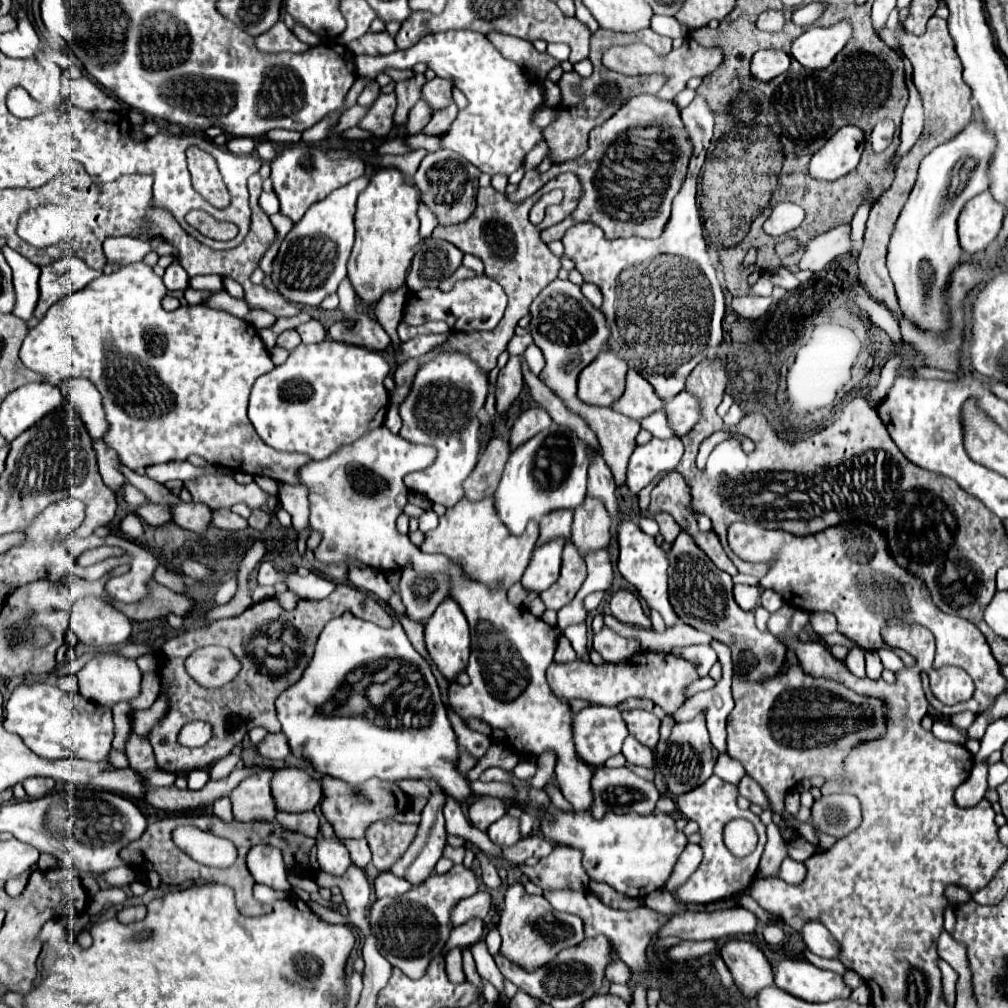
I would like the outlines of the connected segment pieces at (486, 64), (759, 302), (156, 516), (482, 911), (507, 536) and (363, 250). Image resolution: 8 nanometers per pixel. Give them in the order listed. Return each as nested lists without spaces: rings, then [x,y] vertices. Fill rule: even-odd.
[[[446,31],[422,37],[414,47],[394,51],[394,55],[358,55],[356,69],[360,75],[378,75],[388,67],[412,69],[424,61],[438,77],[448,77],[468,99],[466,109],[458,111],[458,117],[444,133],[436,133],[440,147],[456,151],[468,159],[474,167],[488,175],[514,173],[524,157],[544,141],[544,129],[534,125],[534,115],[544,105],[542,85],[524,73],[514,61],[500,55],[482,33],[474,31]]]
[[[744,295],[744,297],[736,297],[732,301],[734,311],[744,317],[744,319],[758,319],[760,315],[764,315],[770,307],[772,299],[770,297],[754,297],[754,295]]]
[[[142,505],[138,509],[138,515],[152,527],[162,527],[164,523],[168,523],[172,519],[172,513],[170,513],[170,507],[164,507],[164,505]]]
[[[476,893],[474,897],[468,897],[464,901],[460,901],[454,911],[452,911],[452,925],[458,927],[470,919],[484,919],[490,911],[490,905],[492,905],[492,897],[488,893]]]
[[[464,497],[456,507],[448,509],[440,517],[440,525],[436,529],[426,533],[426,543],[420,549],[426,551],[426,553],[442,553],[442,555],[454,559],[454,563],[458,563],[470,577],[474,577],[474,579],[478,579],[482,583],[494,585],[494,583],[502,581],[504,587],[512,587],[514,583],[518,583],[522,579],[524,569],[526,569],[526,565],[528,565],[528,561],[532,557],[532,551],[536,547],[538,535],[540,535],[540,531],[538,531],[538,523],[536,521],[530,521],[522,535],[512,535],[508,531],[508,527],[498,517],[498,511],[494,507],[494,497],[486,497],[482,501],[468,501]]]
[[[394,167],[374,173],[356,203],[356,243],[348,263],[348,279],[364,303],[376,303],[384,291],[404,283],[418,235],[418,191]]]

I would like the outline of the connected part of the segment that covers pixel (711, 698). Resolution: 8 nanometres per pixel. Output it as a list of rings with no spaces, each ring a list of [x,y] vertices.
[[[712,641],[712,649],[718,653],[718,661],[722,663],[722,679],[710,691],[698,693],[694,699],[698,699],[696,707],[706,707],[706,721],[712,745],[718,749],[718,753],[726,753],[726,719],[734,709],[734,699],[730,693],[732,659],[730,647],[726,647],[724,643]]]

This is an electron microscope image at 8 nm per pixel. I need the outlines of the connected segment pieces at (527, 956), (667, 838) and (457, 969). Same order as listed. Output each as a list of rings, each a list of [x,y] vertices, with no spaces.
[[[520,881],[508,885],[498,931],[502,935],[502,953],[512,963],[518,963],[526,969],[534,969],[542,963],[548,963],[560,949],[578,945],[584,939],[582,919],[578,915],[554,911],[544,897],[528,895]]]
[[[550,813],[552,821],[542,821],[542,831],[548,839],[562,845],[572,845],[584,853],[584,869],[590,879],[604,881],[618,893],[642,899],[656,889],[662,889],[672,875],[672,869],[684,851],[688,839],[674,827],[674,819],[664,813],[652,815],[606,815],[596,821],[584,813]]]
[[[460,949],[450,951],[450,953],[448,953],[444,959],[446,959],[446,973],[450,975],[450,979],[454,979],[454,983],[456,983],[456,981],[460,983],[460,981],[464,979]]]

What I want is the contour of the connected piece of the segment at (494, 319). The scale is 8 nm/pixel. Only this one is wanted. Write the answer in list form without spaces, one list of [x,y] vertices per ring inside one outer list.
[[[478,275],[474,279],[458,281],[452,291],[444,293],[438,288],[424,288],[418,293],[408,293],[404,309],[402,309],[402,323],[410,325],[422,325],[426,321],[444,321],[450,325],[450,329],[458,331],[490,331],[498,325],[506,309],[506,293],[502,287],[488,279],[486,275]]]

